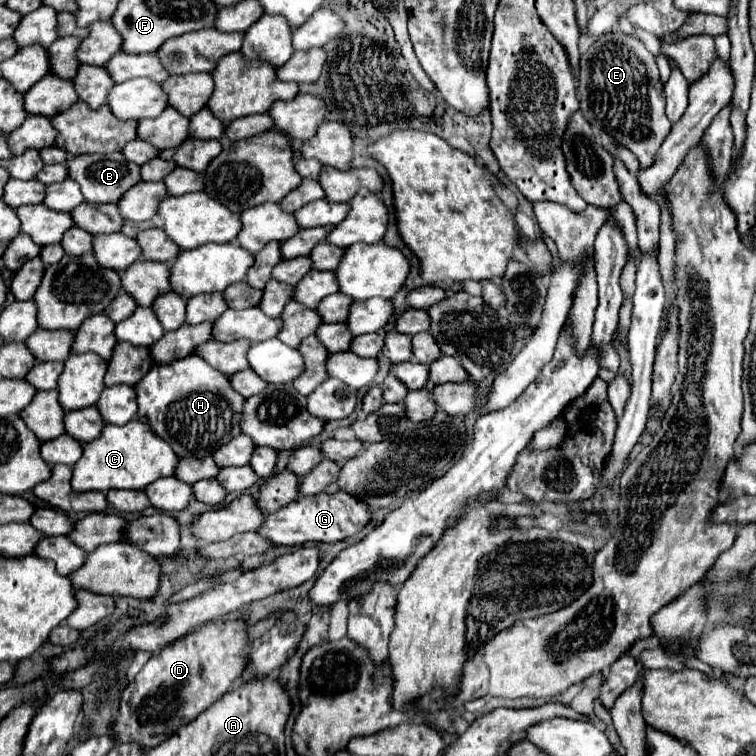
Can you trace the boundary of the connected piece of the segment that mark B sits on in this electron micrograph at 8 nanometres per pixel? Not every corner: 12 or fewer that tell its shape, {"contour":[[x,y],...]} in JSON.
{"contour":[[122,152],[66,162],[86,202],[118,202],[142,182]]}

